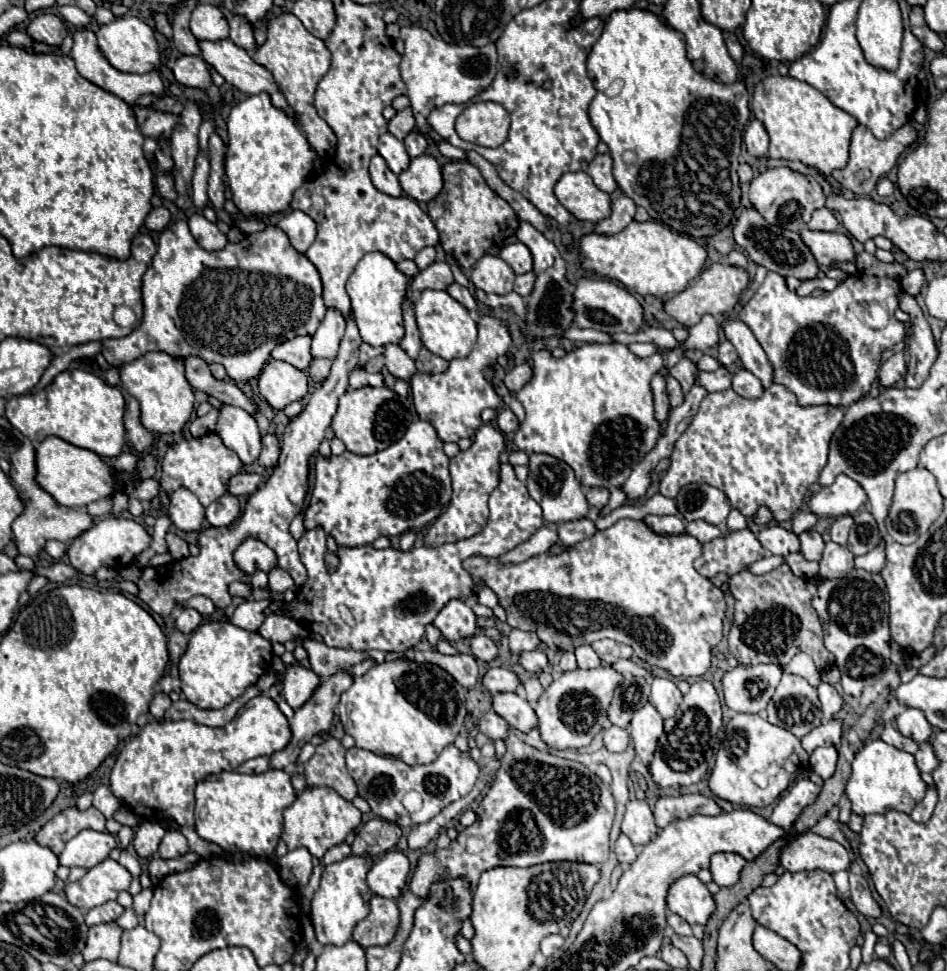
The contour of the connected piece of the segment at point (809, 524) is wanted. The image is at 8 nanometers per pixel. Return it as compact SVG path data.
M798 511L798 513L792 517L792 531L794 531L796 535L800 535L800 533L804 533L804 531L810 531L816 521L818 521L818 517L812 515L810 511Z

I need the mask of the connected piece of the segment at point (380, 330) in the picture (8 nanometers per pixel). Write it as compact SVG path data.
M368 253L360 259L354 273L346 283L346 291L352 301L352 309L356 315L356 323L360 329L362 339L372 347L384 345L398 345L404 337L404 323L402 323L402 303L406 301L408 293L408 277L398 271L396 263L388 259L384 253Z

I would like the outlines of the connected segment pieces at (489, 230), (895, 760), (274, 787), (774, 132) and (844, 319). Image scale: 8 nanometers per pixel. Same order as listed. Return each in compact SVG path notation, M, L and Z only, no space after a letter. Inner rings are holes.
M450 161L442 167L442 175L444 175L442 195L436 197L436 203L428 203L428 215L432 217L440 233L440 245L444 247L444 251L454 253L454 257L464 269L472 269L476 259L480 259L486 253L486 249L494 245L500 247L508 237L516 233L518 217L512 211L512 207L486 185L484 177L472 163Z
M874 739L856 751L856 757L852 761L852 775L846 783L844 793L852 803L852 813L864 817L868 813L884 813L888 809L908 813L914 803L924 799L926 789L928 789L928 785L922 781L920 771L910 753L900 751L900 749L884 743L882 739ZM904 793L908 793L914 799L910 805L904 805L904 801L902 801Z
M270 769L266 773L244 775L236 771L222 771L208 775L196 785L196 831L202 839L220 845L224 851L240 851L256 857L272 857L282 835L282 811L296 801L296 791L290 775L284 769Z
M770 75L762 79L752 95L752 111L764 123L770 135L770 159L802 161L824 175L842 169L848 163L850 135L858 121L846 111L832 105L818 89L794 77Z
M770 271L750 301L744 303L738 319L752 329L768 353L776 371L774 381L788 387L800 405L850 405L868 395L882 353L906 339L906 325L894 317L900 293L902 287L898 279L858 271L848 275L834 291L824 291L820 297L800 297L786 287L782 275ZM868 301L882 303L890 311L890 323L880 331L870 329L862 321L864 303Z

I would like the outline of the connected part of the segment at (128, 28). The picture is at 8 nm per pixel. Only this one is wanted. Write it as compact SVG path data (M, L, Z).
M124 15L116 19L114 23L108 25L98 25L96 29L98 45L104 51L106 59L110 61L112 67L124 73L148 73L160 65L160 51L158 51L158 41L154 37L154 29L144 23L138 17Z

